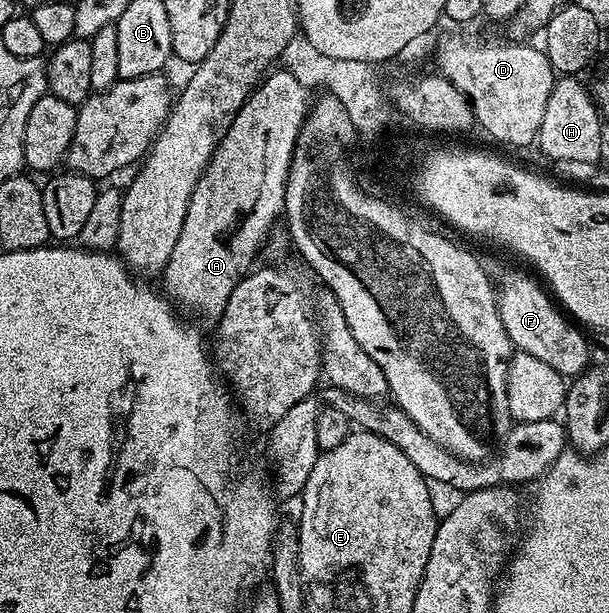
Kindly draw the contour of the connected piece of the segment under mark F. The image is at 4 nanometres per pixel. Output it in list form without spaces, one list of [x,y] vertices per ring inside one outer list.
[[[525,272],[502,274],[501,284],[499,280],[495,291],[499,318],[503,318],[503,330],[507,330],[507,338],[516,351],[540,358],[561,376],[576,378],[591,363],[589,344],[584,336],[586,333],[572,319],[567,318],[566,313],[555,303],[554,297],[538,284]]]

